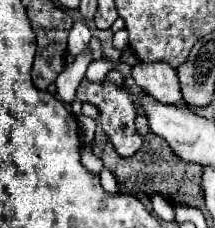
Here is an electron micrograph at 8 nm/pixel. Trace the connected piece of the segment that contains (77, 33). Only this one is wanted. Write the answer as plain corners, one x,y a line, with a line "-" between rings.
75,22
71,32
69,32
69,46
67,46
69,54
79,56
79,54
87,52
89,42
91,42
91,32
89,32
87,24
85,22

